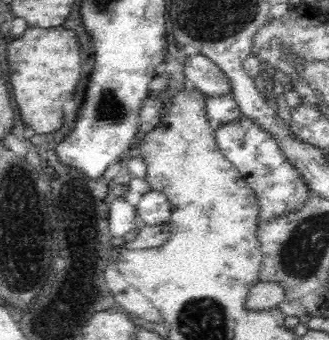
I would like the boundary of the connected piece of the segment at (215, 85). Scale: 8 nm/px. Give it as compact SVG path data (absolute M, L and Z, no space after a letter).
M200 53L190 57L183 72L184 85L195 85L208 98L231 97L233 95L229 77L210 58Z

